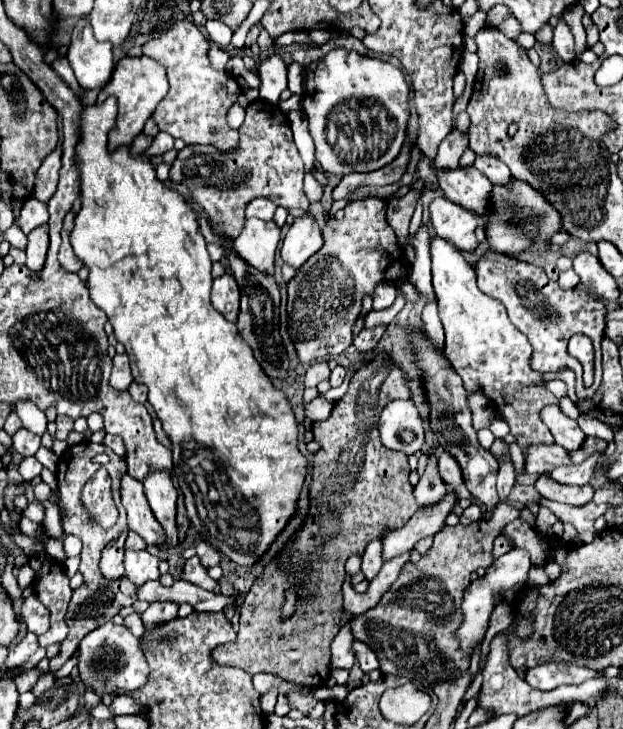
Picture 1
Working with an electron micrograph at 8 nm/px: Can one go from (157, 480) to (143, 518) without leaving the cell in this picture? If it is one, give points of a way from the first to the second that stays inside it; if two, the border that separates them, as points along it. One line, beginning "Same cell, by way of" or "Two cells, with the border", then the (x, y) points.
Two cells, with the border (143, 483), (148, 504), (156, 520), (162, 525), (166, 533), (167, 542), (165, 544)

